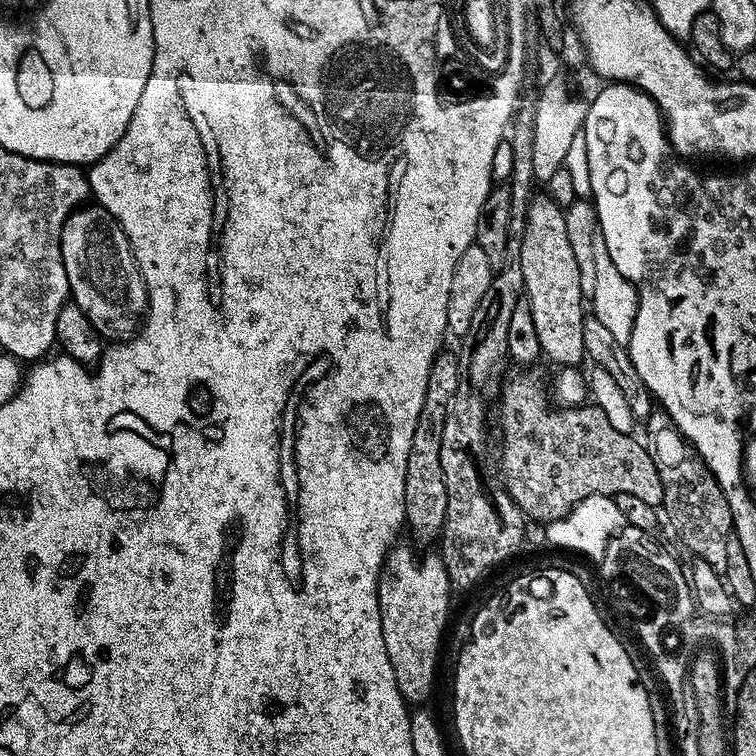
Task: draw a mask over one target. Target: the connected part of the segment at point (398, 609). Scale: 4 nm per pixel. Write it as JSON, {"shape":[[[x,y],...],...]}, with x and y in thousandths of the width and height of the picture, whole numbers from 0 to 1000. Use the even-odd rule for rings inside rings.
{"shape":[[[533,717],[525,718],[513,731],[503,759],[500,802],[505,817],[505,839],[511,851],[511,862],[516,868],[522,902],[526,905],[528,917],[541,933],[557,933],[553,930],[561,927],[571,915],[587,825],[593,820],[593,798],[597,796],[598,790],[601,790],[601,782],[595,765],[591,762],[591,750],[581,734],[561,735],[554,741],[549,728],[538,725]]]}

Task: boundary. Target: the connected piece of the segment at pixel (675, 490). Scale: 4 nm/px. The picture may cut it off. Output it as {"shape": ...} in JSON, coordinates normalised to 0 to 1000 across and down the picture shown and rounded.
{"shape":[[[890,556],[884,561],[862,561],[856,565],[856,570],[862,578],[854,582],[854,587],[862,599],[870,632],[876,632],[877,681],[884,681],[896,712],[917,730],[914,734],[919,739],[934,742],[946,757],[956,759],[960,754],[960,717],[970,714],[971,700],[966,669],[960,664],[960,653],[955,653],[955,643],[950,643],[931,607],[897,570]]]}

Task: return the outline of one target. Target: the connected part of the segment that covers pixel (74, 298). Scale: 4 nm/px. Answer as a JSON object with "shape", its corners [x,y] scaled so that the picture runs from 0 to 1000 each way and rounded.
{"shape":[[[97,283],[82,299],[82,341],[87,352],[87,368],[94,401],[102,402],[124,426],[124,437],[143,452],[163,452],[175,448],[185,438],[196,415],[196,385],[188,362],[180,351],[172,320],[156,292],[142,283],[106,286]]]}

